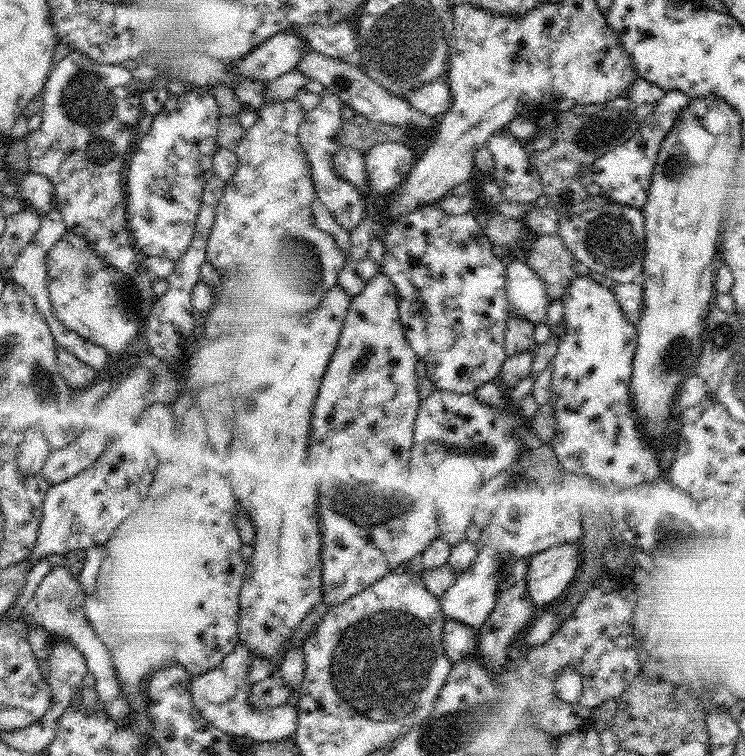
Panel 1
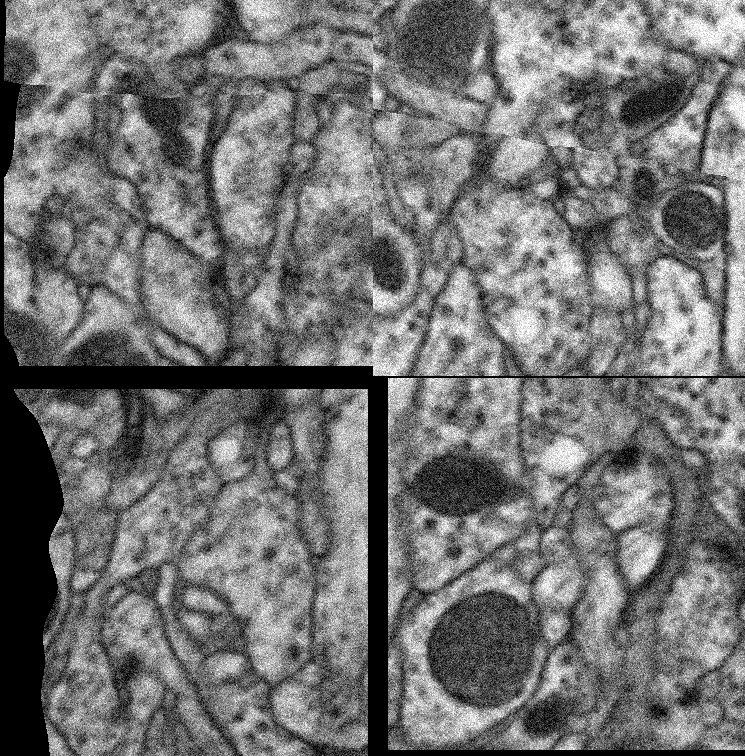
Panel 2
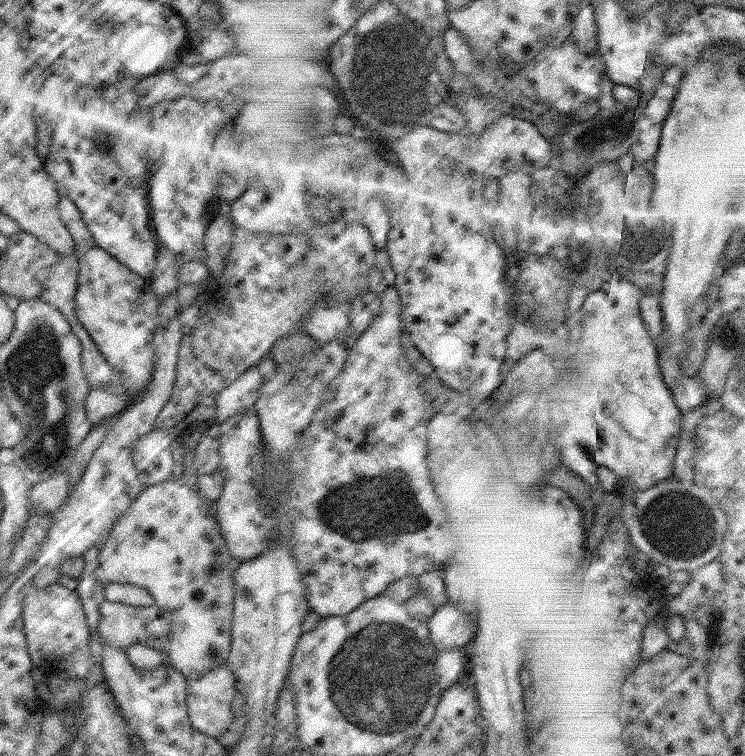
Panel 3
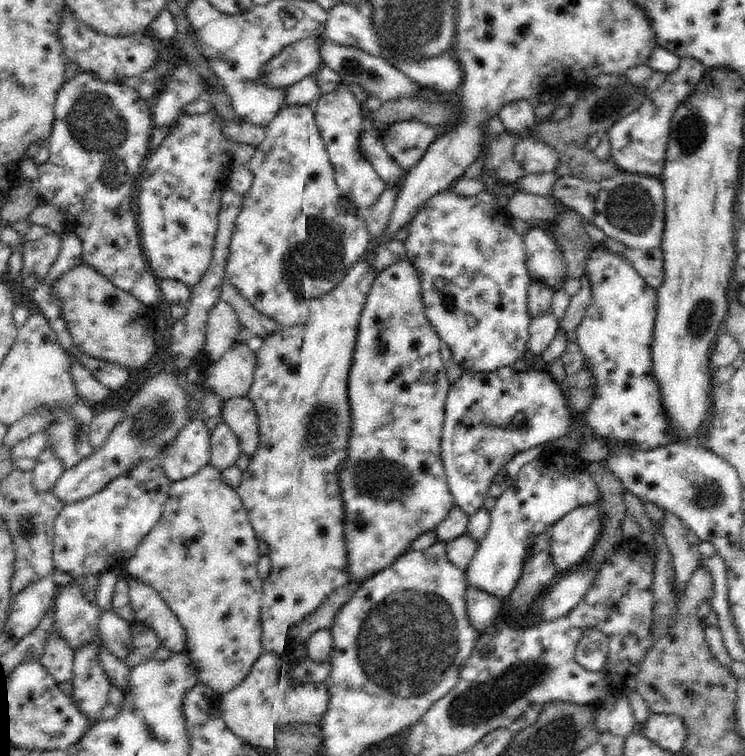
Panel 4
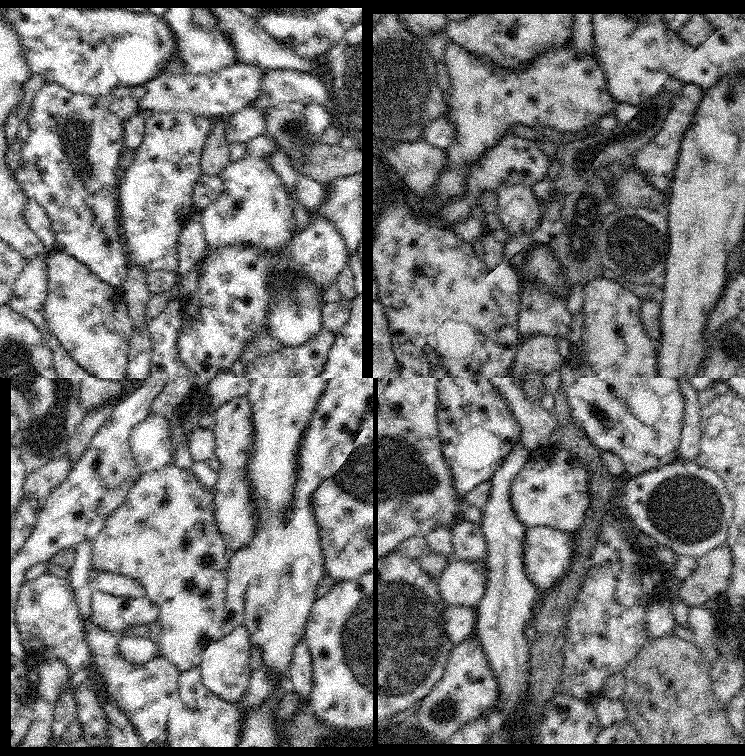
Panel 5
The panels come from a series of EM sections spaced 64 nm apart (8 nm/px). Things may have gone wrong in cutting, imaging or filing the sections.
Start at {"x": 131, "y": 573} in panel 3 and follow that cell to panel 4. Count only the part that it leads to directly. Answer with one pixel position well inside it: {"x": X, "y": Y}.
{"x": 203, "y": 557}

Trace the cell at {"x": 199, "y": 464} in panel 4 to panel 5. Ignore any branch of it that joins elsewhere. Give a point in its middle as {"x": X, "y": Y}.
{"x": 151, "y": 443}

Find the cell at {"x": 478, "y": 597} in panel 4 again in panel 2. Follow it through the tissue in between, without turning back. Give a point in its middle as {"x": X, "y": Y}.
{"x": 556, "y": 627}

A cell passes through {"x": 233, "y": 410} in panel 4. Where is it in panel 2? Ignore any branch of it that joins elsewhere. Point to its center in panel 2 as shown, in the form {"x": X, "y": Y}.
{"x": 306, "y": 423}

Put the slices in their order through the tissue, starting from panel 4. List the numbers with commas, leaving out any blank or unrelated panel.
4, 1, 2, 5, 3

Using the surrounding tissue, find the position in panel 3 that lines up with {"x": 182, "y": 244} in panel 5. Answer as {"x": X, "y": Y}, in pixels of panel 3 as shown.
{"x": 211, "y": 237}

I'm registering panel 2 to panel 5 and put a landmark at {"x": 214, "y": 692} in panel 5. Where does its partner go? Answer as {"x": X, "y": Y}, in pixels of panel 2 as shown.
{"x": 286, "y": 729}

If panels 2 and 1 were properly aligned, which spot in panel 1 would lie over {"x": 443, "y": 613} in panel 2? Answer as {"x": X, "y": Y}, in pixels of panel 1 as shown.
{"x": 346, "y": 626}

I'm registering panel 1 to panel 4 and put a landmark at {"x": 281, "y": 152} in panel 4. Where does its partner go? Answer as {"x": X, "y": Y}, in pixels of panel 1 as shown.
{"x": 270, "y": 138}

